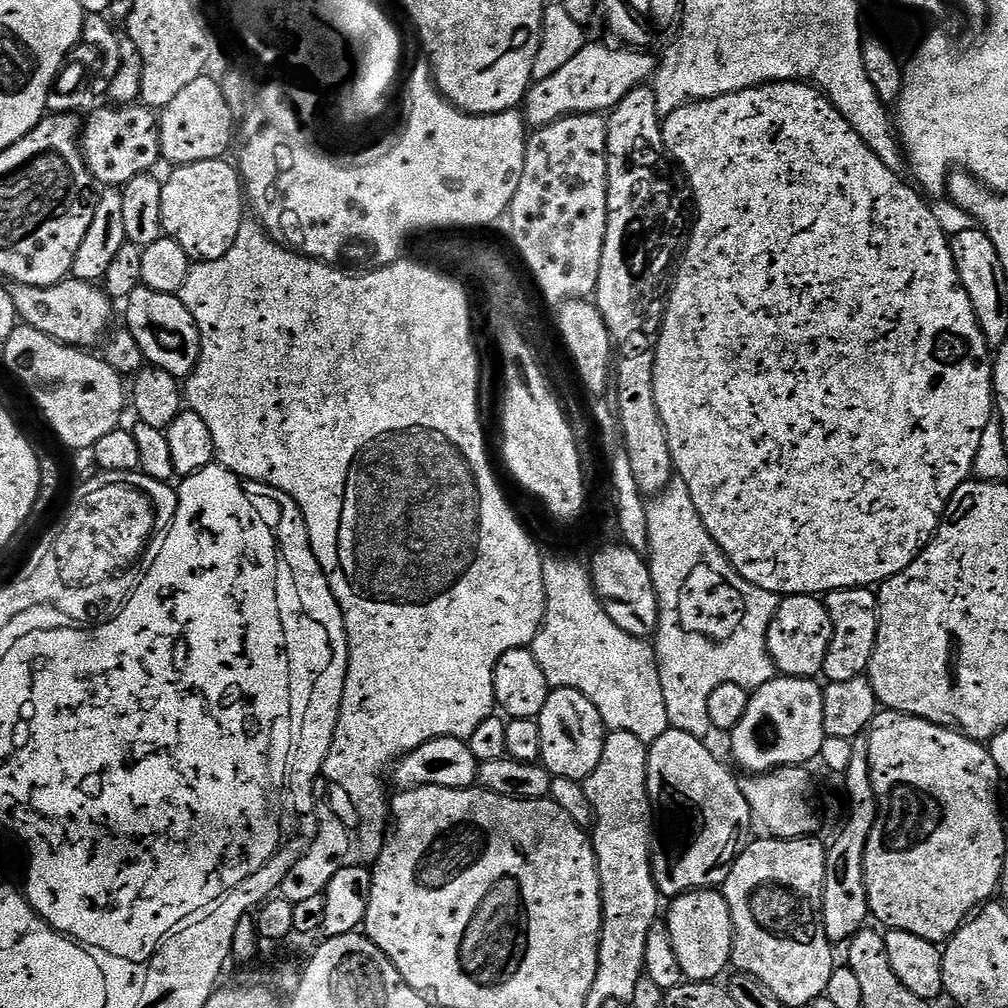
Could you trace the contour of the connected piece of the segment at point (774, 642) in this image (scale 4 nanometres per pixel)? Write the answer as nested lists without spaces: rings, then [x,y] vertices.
[[[785,596],[781,599],[778,610],[768,627],[768,652],[776,664],[777,673],[786,676],[807,676],[816,678],[824,671],[826,654],[832,637],[832,623],[828,607],[824,605],[823,599],[815,596]]]

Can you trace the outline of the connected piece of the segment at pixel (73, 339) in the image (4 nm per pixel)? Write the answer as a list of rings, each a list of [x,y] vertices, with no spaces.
[[[69,278],[61,284],[43,288],[12,282],[7,290],[16,307],[16,315],[23,323],[34,330],[42,330],[42,334],[50,334],[50,338],[69,344],[71,348],[95,349],[95,344],[105,343],[113,327],[113,301],[95,283]]]

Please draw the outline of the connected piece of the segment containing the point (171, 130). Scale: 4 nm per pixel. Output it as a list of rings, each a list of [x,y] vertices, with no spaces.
[[[205,74],[199,76],[194,82],[190,82],[190,86],[186,86],[186,90],[182,90],[178,94],[178,98],[174,98],[174,102],[170,102],[159,113],[160,121],[160,154],[165,161],[169,160],[169,165],[179,166],[182,164],[193,164],[194,162],[206,162],[207,160],[218,160],[227,157],[229,154],[228,147],[234,144],[234,117],[228,99],[223,90],[220,89],[219,79],[213,78],[211,75]]]

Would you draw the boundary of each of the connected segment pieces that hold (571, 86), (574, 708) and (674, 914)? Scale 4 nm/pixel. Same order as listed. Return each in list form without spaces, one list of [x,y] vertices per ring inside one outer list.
[[[585,43],[584,48],[570,62],[566,62],[557,74],[535,81],[525,96],[525,123],[538,129],[564,116],[611,111],[626,94],[647,83],[659,69],[659,62],[647,57],[647,53],[626,46],[614,46]]]
[[[552,688],[538,719],[542,730],[539,763],[543,764],[553,778],[561,776],[582,782],[592,773],[594,766],[598,766],[606,735],[602,714],[598,714],[594,702],[590,702],[586,694],[578,694],[578,690]]]
[[[723,891],[687,892],[669,904],[672,905],[666,908],[668,933],[685,977],[692,982],[712,982],[720,978],[716,976],[723,977],[724,967],[727,969],[732,959],[732,919]]]

